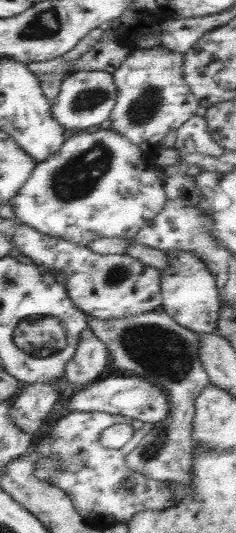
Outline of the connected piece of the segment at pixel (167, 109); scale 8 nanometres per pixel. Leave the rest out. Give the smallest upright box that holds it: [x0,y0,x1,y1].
[109,46,200,162]

